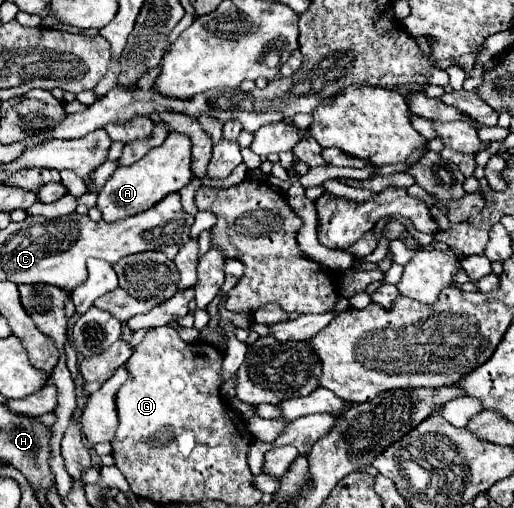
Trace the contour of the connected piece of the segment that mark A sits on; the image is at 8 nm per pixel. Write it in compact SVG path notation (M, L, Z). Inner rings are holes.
M170 130L164 144L152 148L138 162L118 168L110 176L110 180L106 182L106 186L98 194L98 208L102 210L104 220L116 222L120 218L140 214L140 212L152 208L154 204L158 204L164 196L168 196L172 192L180 192L194 176L192 170L190 170L190 162L192 162L192 142L190 142L190 138L176 132L176 130Z

